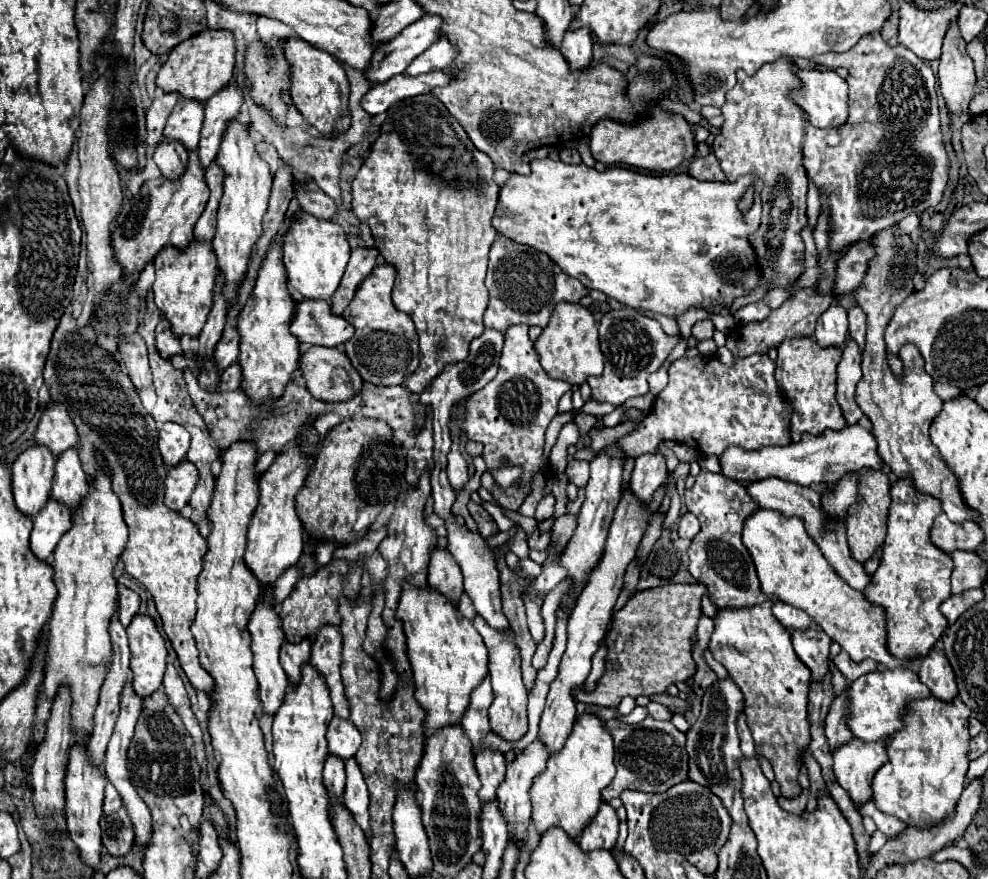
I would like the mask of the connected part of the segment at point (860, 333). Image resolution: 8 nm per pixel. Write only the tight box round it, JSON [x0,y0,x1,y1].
[848,306,866,346]

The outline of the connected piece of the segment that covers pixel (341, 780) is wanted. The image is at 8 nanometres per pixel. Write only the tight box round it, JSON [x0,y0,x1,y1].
[324,756,346,798]

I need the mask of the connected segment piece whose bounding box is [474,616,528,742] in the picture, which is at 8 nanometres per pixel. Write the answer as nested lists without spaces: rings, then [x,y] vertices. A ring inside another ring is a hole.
[[[480,616],[474,618],[474,628],[480,632],[484,638],[484,644],[490,654],[490,676],[492,676],[492,690],[494,690],[494,702],[490,706],[490,728],[496,732],[500,738],[508,742],[520,740],[528,732],[528,718],[526,718],[526,704],[528,704],[528,690],[524,688],[522,674],[520,674],[520,652],[516,650],[512,630],[506,634],[500,634],[498,630],[492,630]]]

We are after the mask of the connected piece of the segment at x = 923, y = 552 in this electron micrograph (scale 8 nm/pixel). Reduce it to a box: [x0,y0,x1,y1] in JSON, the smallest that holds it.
[864,478,952,660]

